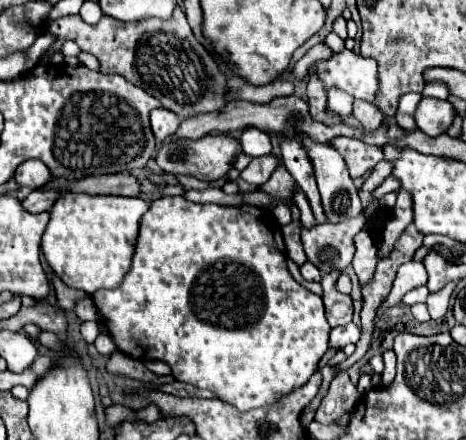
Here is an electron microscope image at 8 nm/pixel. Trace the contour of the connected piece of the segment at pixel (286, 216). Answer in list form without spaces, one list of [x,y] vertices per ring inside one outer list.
[[[278,204],[278,206],[272,210],[272,214],[274,214],[276,222],[280,222],[280,224],[290,224],[290,222],[292,222],[292,212],[290,212],[290,208],[284,206],[284,204]]]

